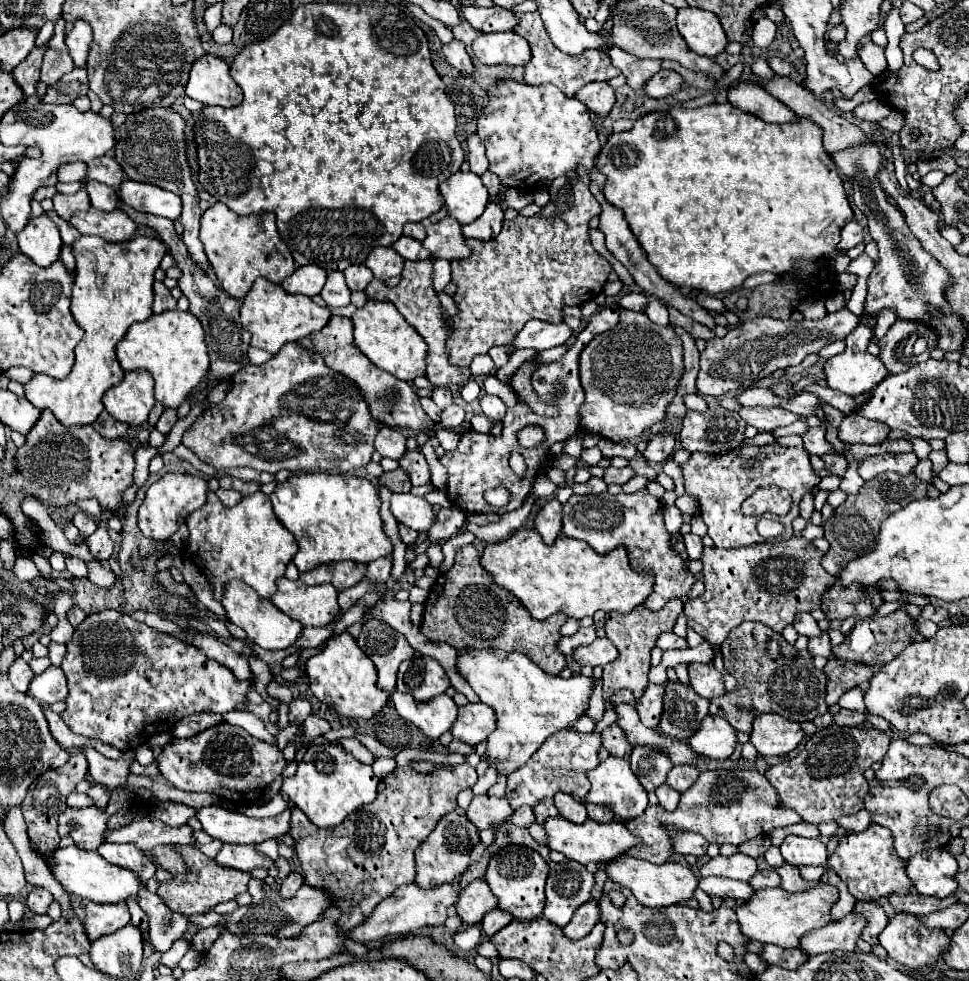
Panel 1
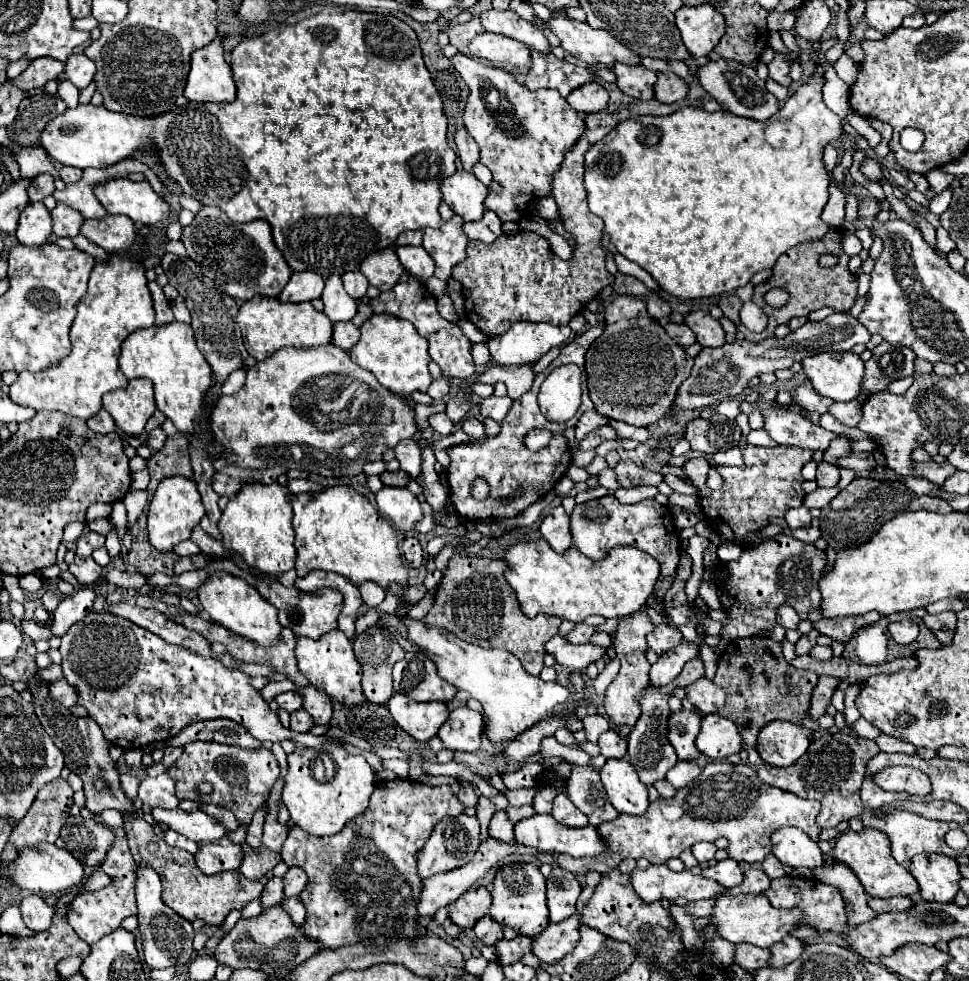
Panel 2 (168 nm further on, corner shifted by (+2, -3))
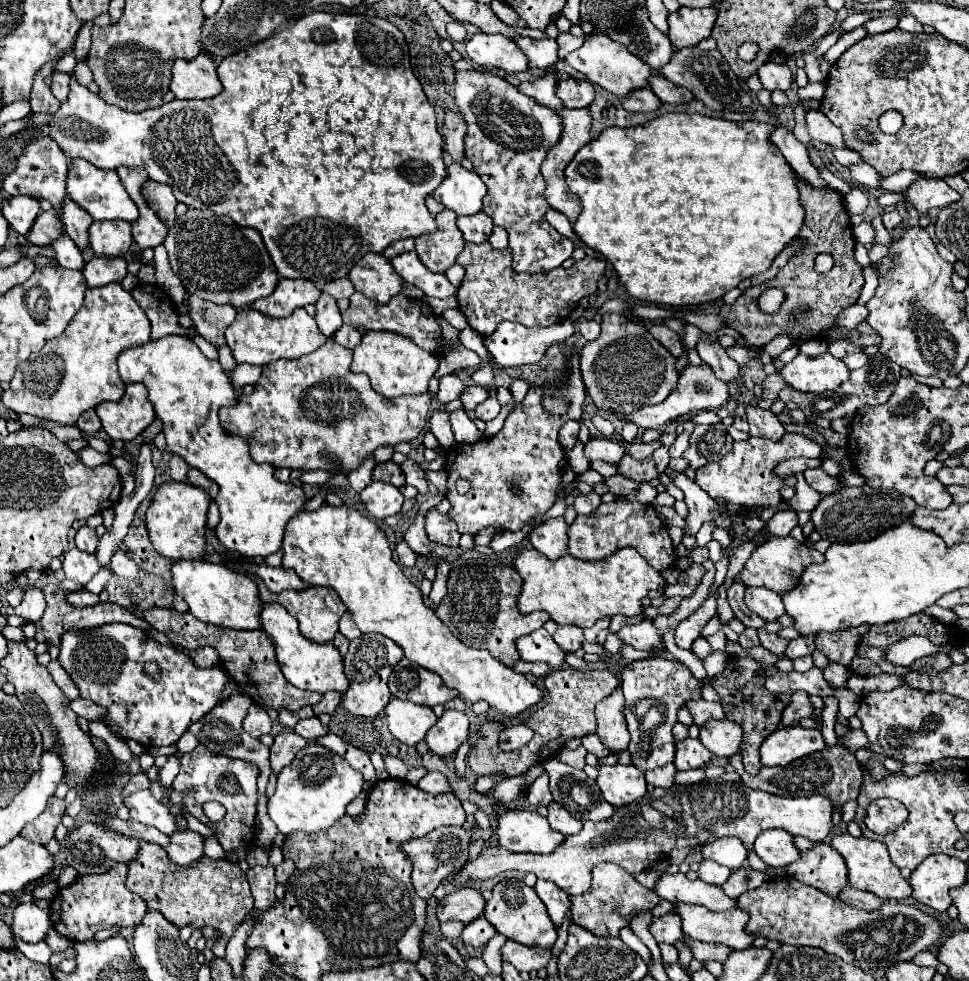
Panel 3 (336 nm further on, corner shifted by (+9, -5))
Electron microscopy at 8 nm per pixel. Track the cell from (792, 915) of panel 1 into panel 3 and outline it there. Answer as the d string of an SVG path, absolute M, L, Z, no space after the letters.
M677 903L675 911L683 921L683 933L691 939L703 943L723 943L731 949L749 949L755 941L755 935L745 931L749 913L739 907L717 913L699 905Z

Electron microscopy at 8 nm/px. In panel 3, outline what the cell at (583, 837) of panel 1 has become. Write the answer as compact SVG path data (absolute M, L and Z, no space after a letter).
M517 809L499 817L497 841L517 853L551 853L565 841L565 835L553 831L539 813Z

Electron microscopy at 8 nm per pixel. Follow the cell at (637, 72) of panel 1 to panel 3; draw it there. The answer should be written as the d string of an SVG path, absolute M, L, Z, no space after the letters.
M643 87L637 91L629 91L629 95L621 99L621 105L627 111L655 111L661 105L661 101L649 87Z

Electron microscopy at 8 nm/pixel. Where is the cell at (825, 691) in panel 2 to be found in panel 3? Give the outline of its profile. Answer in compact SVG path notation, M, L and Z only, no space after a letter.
M797 691L791 695L791 703L783 711L781 725L793 725L803 717L813 717L813 713L815 713L815 707L809 701L809 695L805 695L805 691Z

